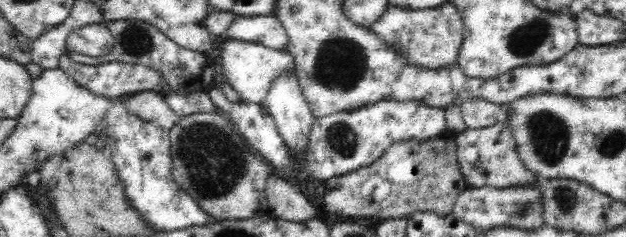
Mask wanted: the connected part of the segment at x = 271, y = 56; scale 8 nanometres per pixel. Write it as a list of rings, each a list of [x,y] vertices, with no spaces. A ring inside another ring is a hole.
[[[225,39],[222,46],[222,75],[225,82],[229,83],[235,92],[239,93],[240,100],[261,104],[264,106],[264,98],[269,90],[271,81],[276,76],[295,75],[294,58],[284,50],[267,48],[262,44],[252,42]]]

